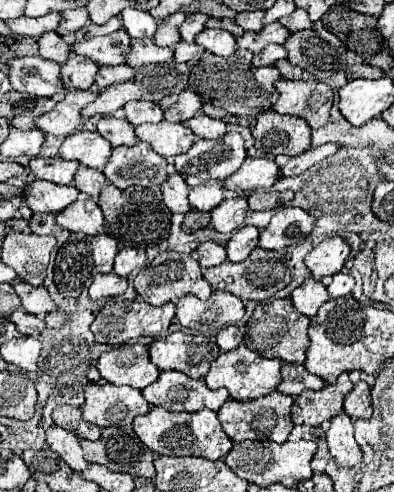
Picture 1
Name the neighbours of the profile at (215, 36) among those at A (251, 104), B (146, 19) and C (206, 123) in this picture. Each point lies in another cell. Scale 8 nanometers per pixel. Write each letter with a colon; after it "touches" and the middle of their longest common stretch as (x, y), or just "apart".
A: touches (220, 55)
B: apart
C: apart

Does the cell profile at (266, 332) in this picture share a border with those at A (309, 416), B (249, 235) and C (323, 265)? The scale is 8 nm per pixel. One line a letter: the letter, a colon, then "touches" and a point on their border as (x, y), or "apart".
A: apart
B: apart
C: apart

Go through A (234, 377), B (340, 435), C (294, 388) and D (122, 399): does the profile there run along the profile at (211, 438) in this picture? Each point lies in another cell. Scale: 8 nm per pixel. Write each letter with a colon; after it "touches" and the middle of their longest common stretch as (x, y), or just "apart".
A: apart
B: apart
C: apart
D: touches (140, 414)

